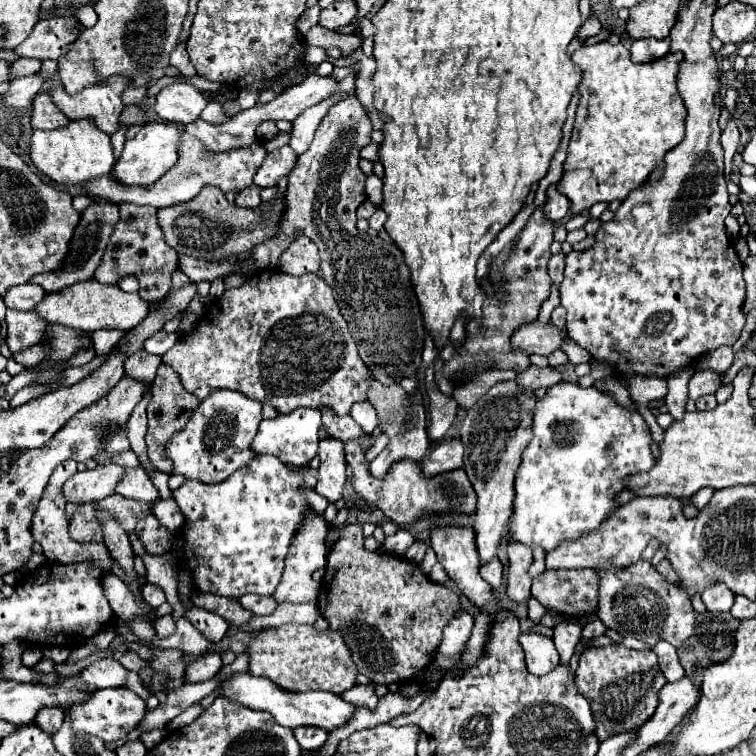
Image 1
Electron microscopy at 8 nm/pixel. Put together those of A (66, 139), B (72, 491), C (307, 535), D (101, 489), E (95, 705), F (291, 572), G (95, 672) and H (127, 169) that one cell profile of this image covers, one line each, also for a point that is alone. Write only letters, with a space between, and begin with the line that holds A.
A
B D
C F
E
G
H

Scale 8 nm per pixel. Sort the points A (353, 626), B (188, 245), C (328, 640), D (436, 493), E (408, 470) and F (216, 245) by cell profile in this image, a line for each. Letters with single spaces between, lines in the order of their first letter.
A
B F
C
D E

